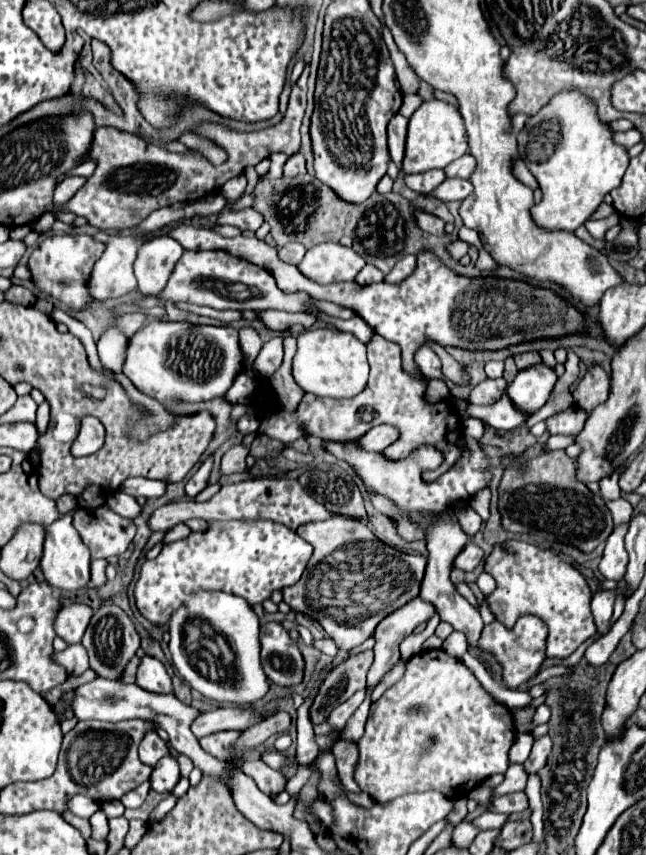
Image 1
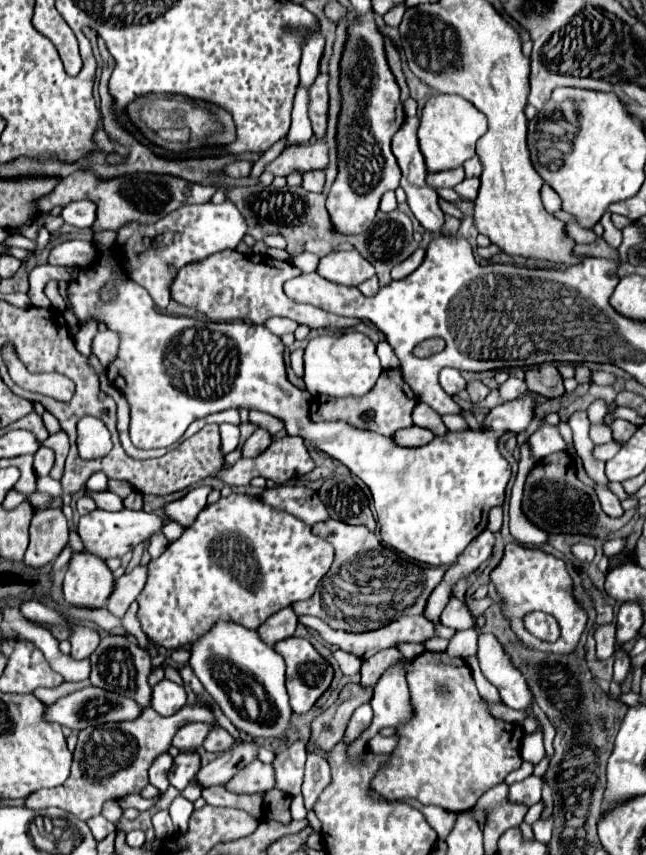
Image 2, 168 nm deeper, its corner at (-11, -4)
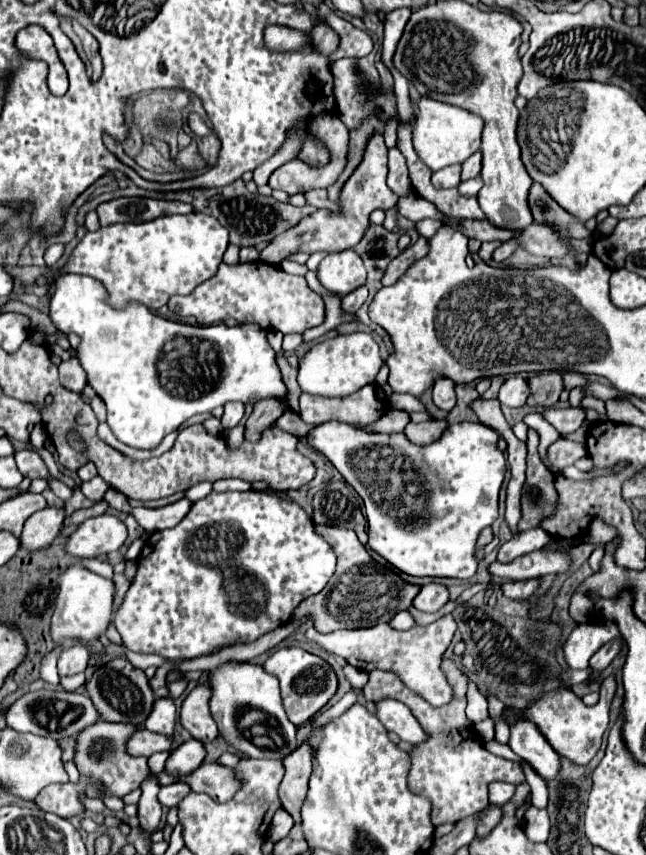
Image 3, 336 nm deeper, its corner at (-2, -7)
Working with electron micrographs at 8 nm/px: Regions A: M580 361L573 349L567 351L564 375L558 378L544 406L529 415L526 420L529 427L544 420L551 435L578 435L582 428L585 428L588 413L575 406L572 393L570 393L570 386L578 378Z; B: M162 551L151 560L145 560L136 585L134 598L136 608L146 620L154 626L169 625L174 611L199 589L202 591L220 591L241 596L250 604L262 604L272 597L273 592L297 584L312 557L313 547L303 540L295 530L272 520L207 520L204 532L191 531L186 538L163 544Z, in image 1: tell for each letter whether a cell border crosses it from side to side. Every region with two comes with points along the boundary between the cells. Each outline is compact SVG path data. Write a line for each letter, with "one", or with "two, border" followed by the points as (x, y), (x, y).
A: two, border (574, 405), (572, 404), (544, 420)
B: one

